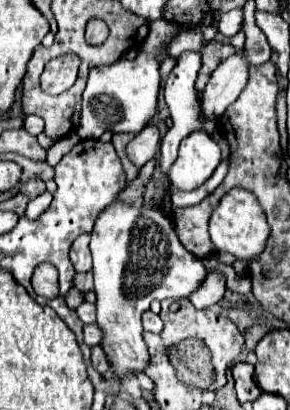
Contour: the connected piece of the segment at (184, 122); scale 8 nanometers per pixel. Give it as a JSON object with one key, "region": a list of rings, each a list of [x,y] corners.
{"region":[[[186,51],[182,53],[178,59],[176,59],[176,65],[170,73],[170,77],[166,79],[166,85],[164,85],[164,99],[166,99],[166,105],[170,109],[170,117],[174,121],[174,125],[168,129],[168,133],[164,135],[162,143],[160,143],[160,155],[162,155],[162,163],[160,163],[160,169],[162,173],[168,171],[168,167],[176,161],[176,155],[178,155],[178,145],[184,137],[188,137],[190,133],[194,131],[206,131],[206,133],[214,133],[216,129],[216,121],[212,119],[206,119],[202,121],[202,107],[200,107],[200,99],[198,99],[198,93],[196,93],[196,75],[202,67],[202,53],[200,51]]]}

